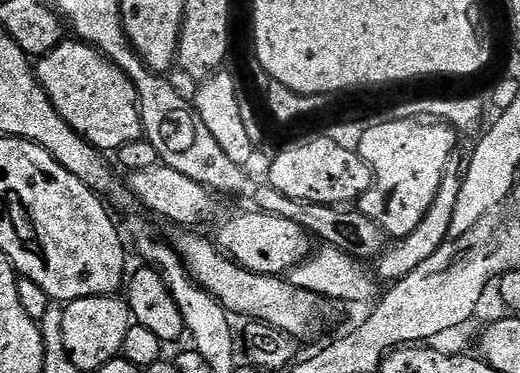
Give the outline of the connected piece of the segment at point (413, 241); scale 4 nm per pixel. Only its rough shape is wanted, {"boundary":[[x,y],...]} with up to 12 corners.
{"boundary":[[455,141],[416,232],[377,259],[383,283],[416,272],[446,242],[475,143]]}

